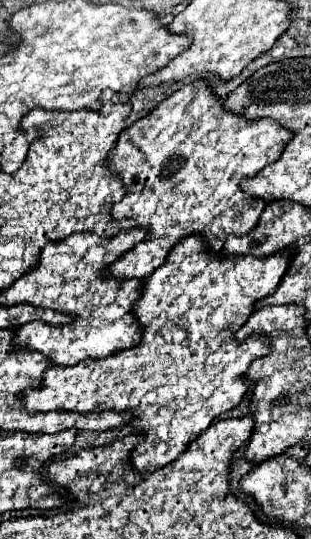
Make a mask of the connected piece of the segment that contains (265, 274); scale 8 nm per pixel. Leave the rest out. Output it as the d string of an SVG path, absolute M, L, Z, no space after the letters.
M198 235L182 239L170 251L166 263L144 281L146 285L142 297L136 301L136 317L144 333L142 343L132 347L134 353L118 351L104 359L84 359L74 367L50 367L44 373L44 387L30 389L19 398L22 408L28 407L31 412L48 412L52 409L78 413L106 409L130 411L138 415L138 419L134 419L130 425L142 427L142 433L146 435L146 445L142 449L134 449L132 453L134 469L148 473L160 468L161 463L158 467L156 461L158 445L164 445L163 466L174 461L188 449L188 443L194 441L194 437L204 433L216 417L234 409L252 387L246 371L254 359L270 353L270 337L264 333L254 333L248 337L248 341L238 341L234 331L246 323L254 311L254 301L274 293L278 281L282 281L282 273L286 273L286 265L290 265L290 253L272 253L270 257L226 257L222 253L210 253L206 241L202 241Z

